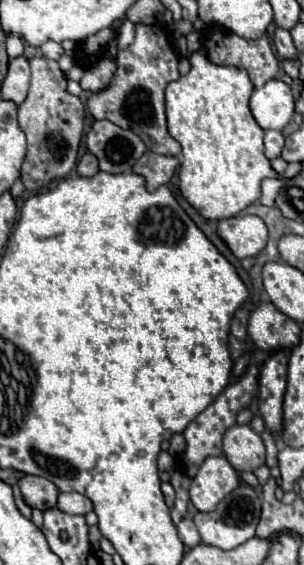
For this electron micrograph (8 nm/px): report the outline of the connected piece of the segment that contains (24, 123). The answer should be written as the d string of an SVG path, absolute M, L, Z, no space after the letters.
M31 58L31 88L25 102L19 104L19 126L27 134L27 156L21 170L27 190L41 190L53 180L65 178L77 164L85 108L83 102L67 94L65 88L67 78L55 60Z

